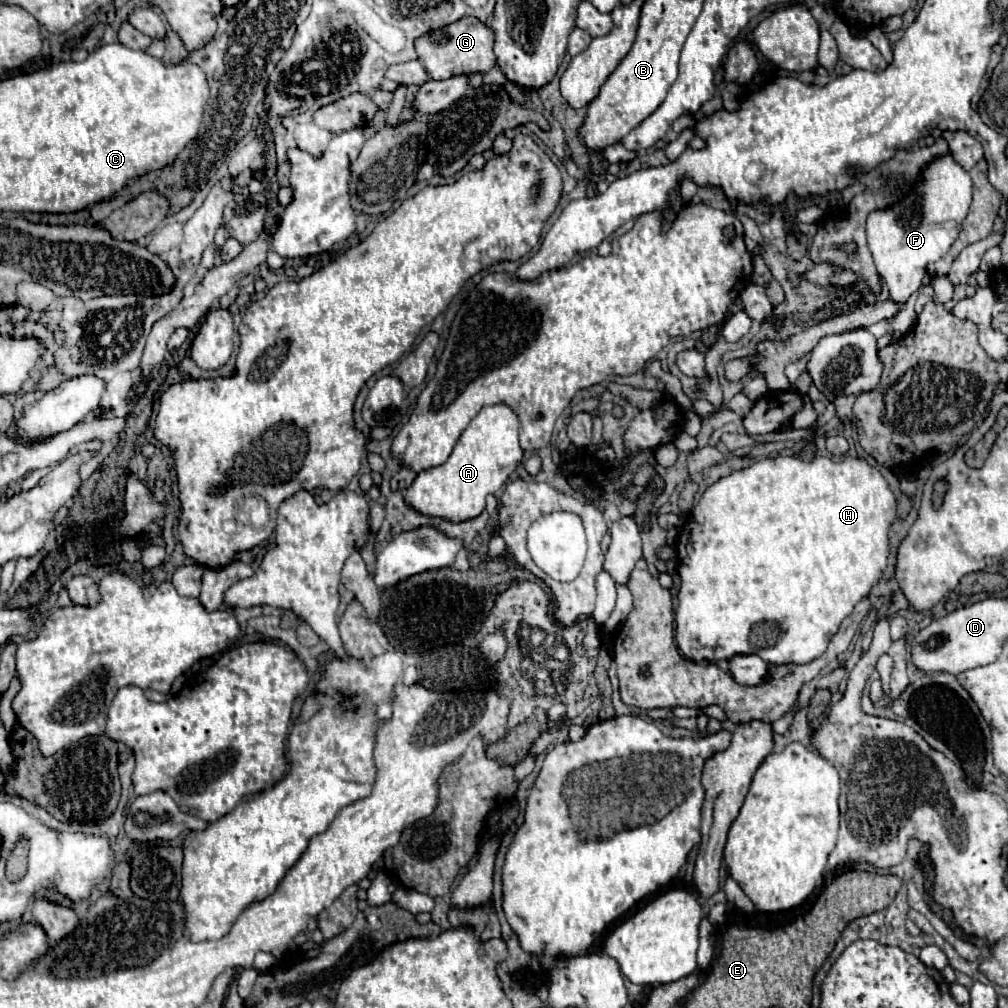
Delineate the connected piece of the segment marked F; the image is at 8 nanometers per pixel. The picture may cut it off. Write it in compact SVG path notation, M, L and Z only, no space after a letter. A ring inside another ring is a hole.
M951 152L935 156L935 160L923 168L915 186L917 188L911 190L913 194L907 194L909 200L899 200L899 204L891 208L871 212L865 224L873 262L895 302L907 302L921 286L927 266L947 254L961 232L971 204L971 176L955 162Z

